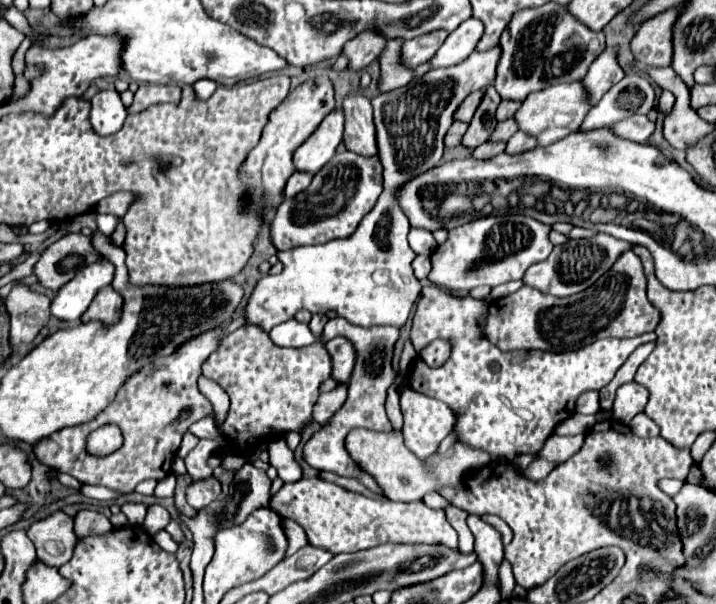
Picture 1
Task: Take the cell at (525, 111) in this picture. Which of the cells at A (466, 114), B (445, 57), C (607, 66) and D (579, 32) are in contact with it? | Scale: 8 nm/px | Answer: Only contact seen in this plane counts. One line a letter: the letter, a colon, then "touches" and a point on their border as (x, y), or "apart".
A: apart
B: apart
C: touches (587, 92)
D: touches (552, 85)

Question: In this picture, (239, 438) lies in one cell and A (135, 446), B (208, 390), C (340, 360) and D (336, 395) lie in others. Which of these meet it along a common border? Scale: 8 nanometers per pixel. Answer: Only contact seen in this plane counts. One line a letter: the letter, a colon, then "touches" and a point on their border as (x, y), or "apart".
A: touches (210, 355)
B: touches (225, 393)
C: touches (329, 357)
D: touches (314, 405)

